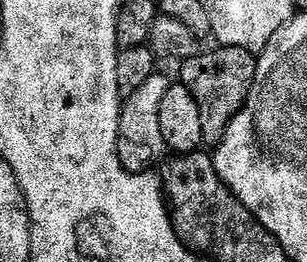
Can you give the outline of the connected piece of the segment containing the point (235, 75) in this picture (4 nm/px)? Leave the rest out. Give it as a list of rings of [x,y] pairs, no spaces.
[[[218,45],[217,50],[199,52],[194,58],[180,63],[180,85],[195,96],[195,104],[199,104],[199,117],[203,123],[203,143],[206,147],[216,148],[221,143],[231,120],[243,108],[247,96],[251,92],[251,84],[255,80],[257,58],[254,51],[244,50],[238,46]]]

